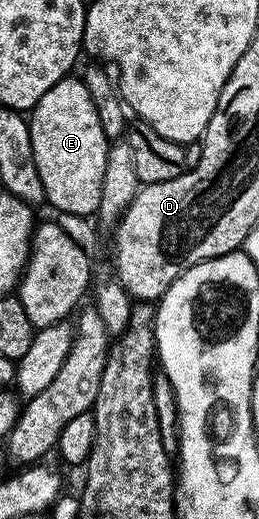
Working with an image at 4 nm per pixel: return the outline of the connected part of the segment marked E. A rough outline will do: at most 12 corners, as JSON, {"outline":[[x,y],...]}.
{"outline":[[80,76],[27,120],[45,201],[96,214],[111,141]]}

